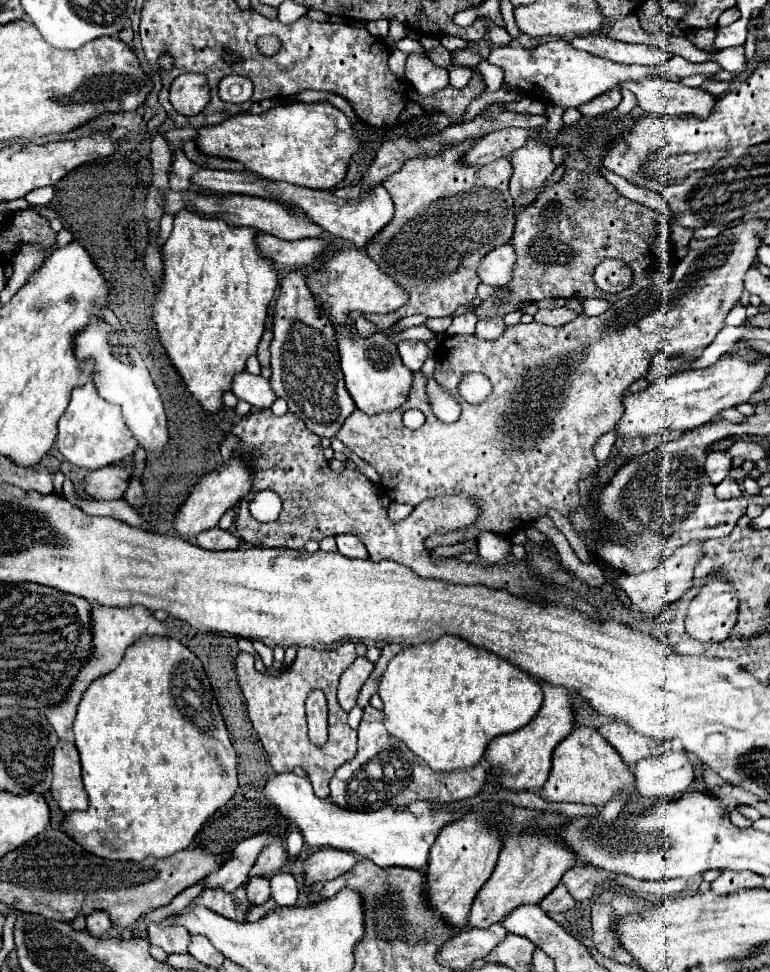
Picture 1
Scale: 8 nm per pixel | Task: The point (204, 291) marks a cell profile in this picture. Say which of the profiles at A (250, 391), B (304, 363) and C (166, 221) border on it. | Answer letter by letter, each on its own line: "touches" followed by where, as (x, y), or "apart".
A: touches (233, 376)
B: touches (277, 287)
C: touches (171, 231)

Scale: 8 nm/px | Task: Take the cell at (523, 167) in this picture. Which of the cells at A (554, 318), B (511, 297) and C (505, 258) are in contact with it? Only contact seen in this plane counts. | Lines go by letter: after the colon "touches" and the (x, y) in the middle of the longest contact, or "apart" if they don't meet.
A: apart
B: touches (528, 142)
C: apart

